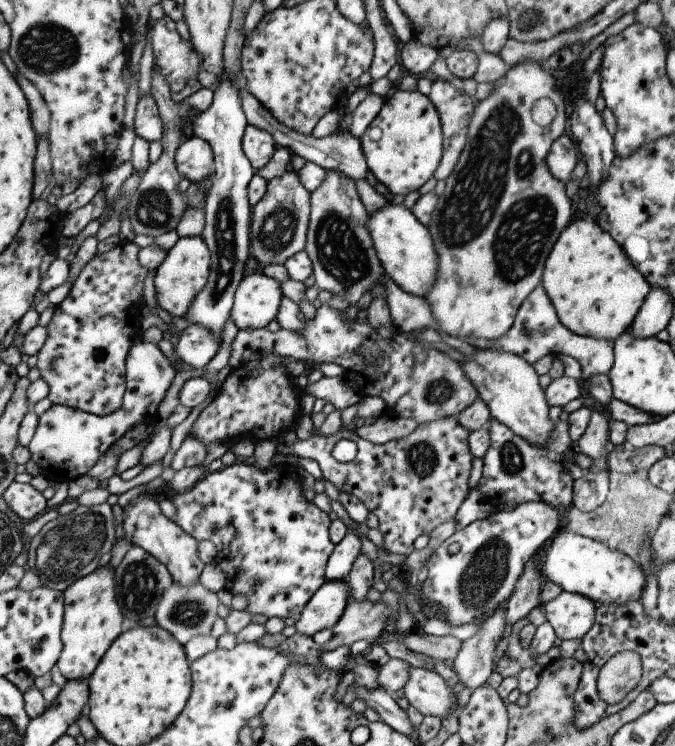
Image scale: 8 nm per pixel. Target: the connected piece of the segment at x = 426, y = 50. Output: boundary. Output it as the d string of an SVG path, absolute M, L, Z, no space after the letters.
M413 38L404 44L404 48L399 54L399 63L412 75L425 76L430 75L430 68L438 56L439 52L434 48L422 44L418 38Z

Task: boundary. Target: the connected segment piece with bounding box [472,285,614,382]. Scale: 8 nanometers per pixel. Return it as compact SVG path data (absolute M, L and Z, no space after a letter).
M541 285L534 288L530 292L530 296L524 300L518 314L516 314L512 328L502 338L498 338L498 340L478 339L472 344L478 349L500 350L500 352L520 356L530 364L534 364L544 356L570 356L582 366L581 381L583 382L590 380L596 374L608 375L612 364L614 364L614 341L592 338L592 336L579 336L576 332L568 330L560 322L548 294Z

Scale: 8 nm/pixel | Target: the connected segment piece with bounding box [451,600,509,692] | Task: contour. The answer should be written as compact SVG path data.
M506 600L492 616L478 623L480 630L462 642L458 656L451 662L458 680L469 692L482 687L493 673L494 650L507 626L504 616L508 602Z

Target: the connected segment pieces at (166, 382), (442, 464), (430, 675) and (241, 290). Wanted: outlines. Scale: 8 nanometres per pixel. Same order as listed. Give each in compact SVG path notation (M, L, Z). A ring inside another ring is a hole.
M141 340L129 348L125 362L126 391L122 408L97 418L64 405L53 404L49 410L46 410L39 417L38 428L27 447L31 453L31 460L38 465L41 475L57 484L65 480L74 481L77 476L86 475L88 470L93 468L130 428L138 424L151 428L158 414L158 406L179 371L172 361L156 344Z
M459 416L439 419L430 423L419 424L409 436L390 440L382 445L374 445L363 440L355 430L338 430L330 436L313 436L308 440L298 438L291 445L279 443L277 453L294 455L298 458L311 458L317 460L322 470L323 478L331 482L338 491L348 492L358 498L368 508L368 511L376 515L380 522L378 529L381 531L384 548L390 554L399 554L406 557L414 552L414 542L422 534L429 535L436 526L446 520L453 520L468 495L469 477L474 458L468 447L470 432L459 422ZM340 438L348 438L356 442L358 454L350 462L338 462L332 456L332 448Z
M410 665L410 676L404 684L405 698L424 717L438 716L441 718L450 714L460 705L458 696L450 690L450 686L439 673Z
M260 270L247 272L235 291L231 318L238 330L267 328L278 315L283 292L280 282Z

